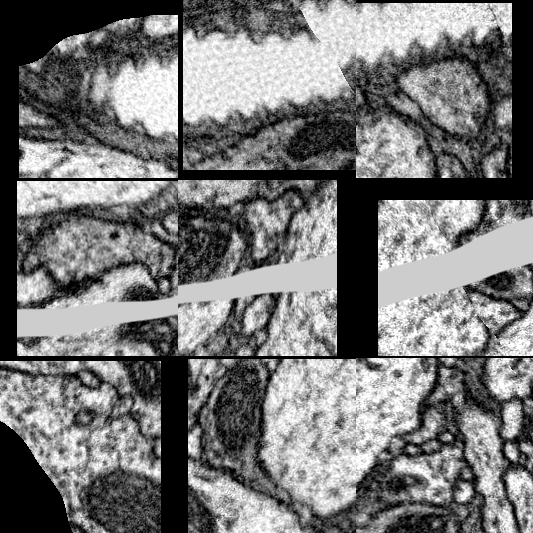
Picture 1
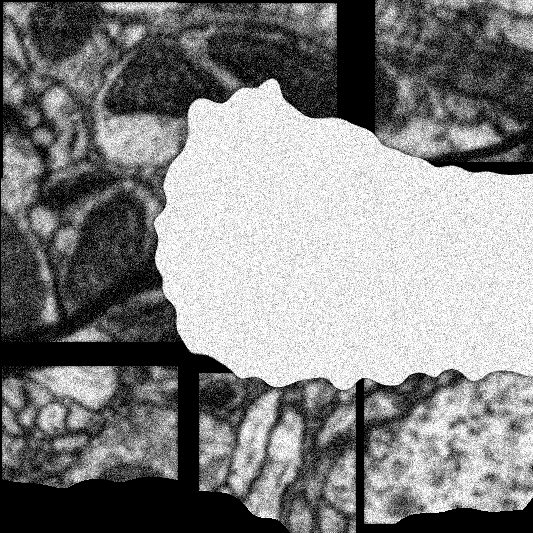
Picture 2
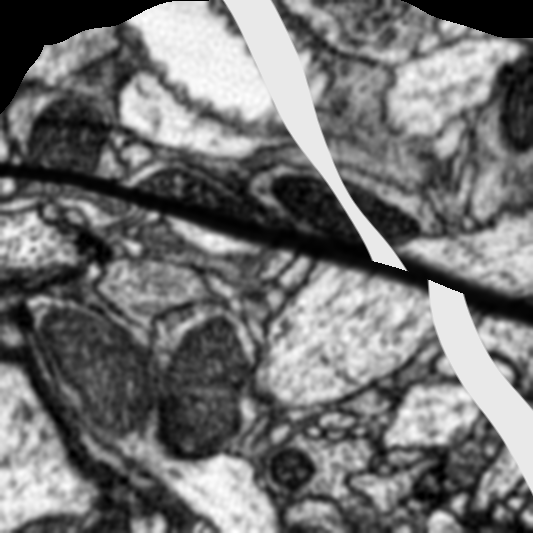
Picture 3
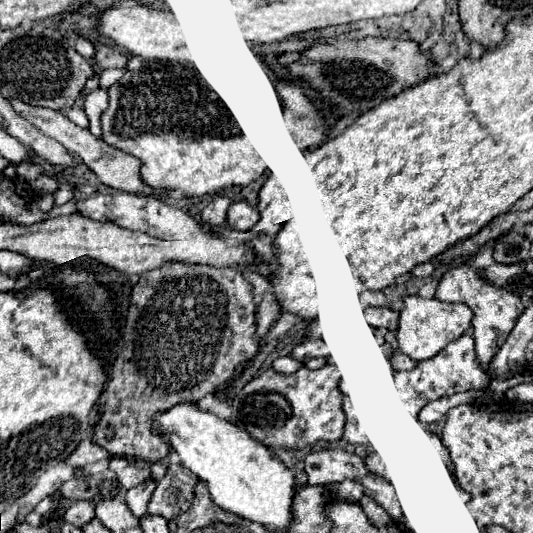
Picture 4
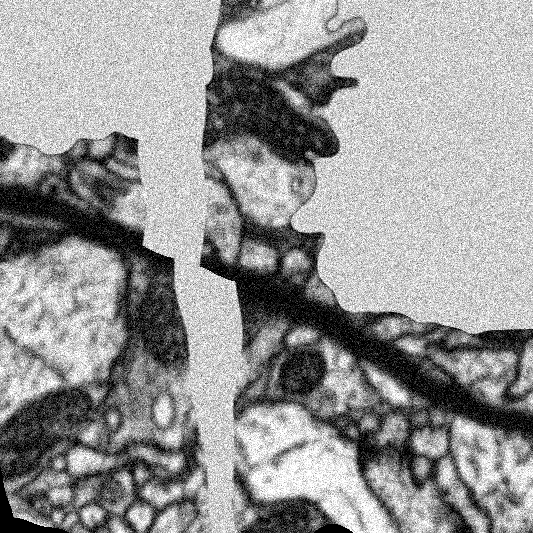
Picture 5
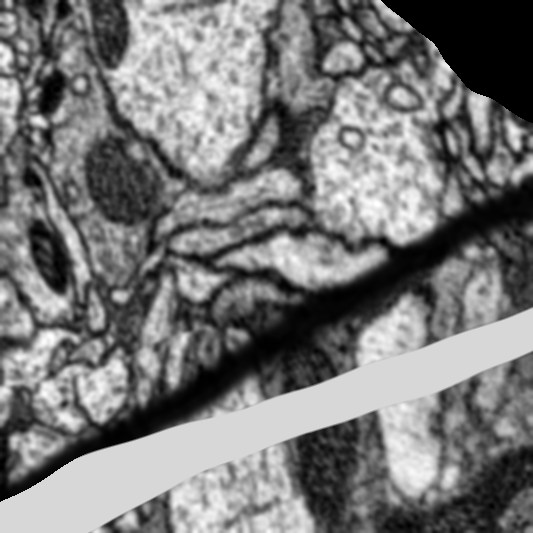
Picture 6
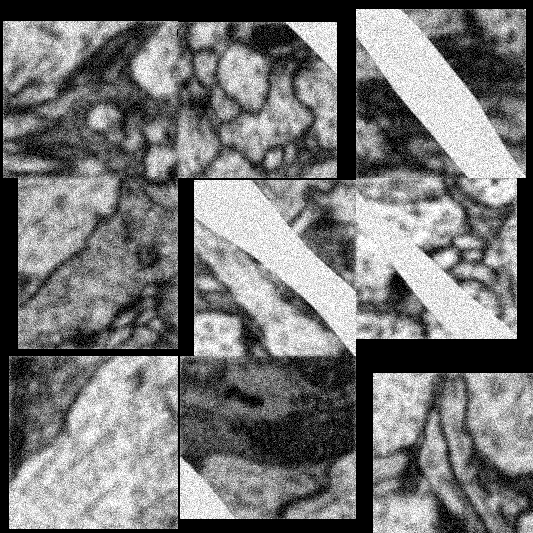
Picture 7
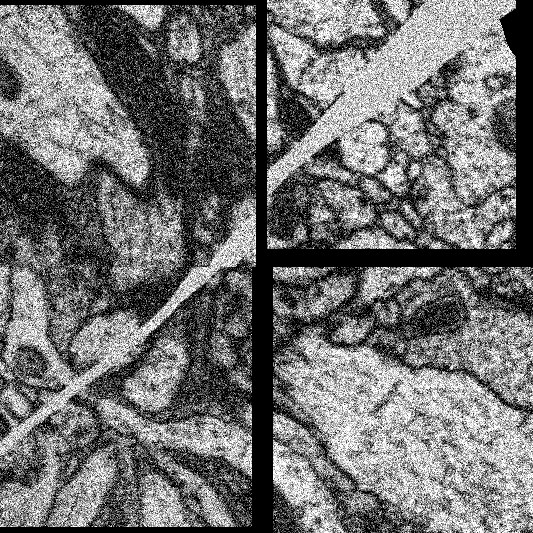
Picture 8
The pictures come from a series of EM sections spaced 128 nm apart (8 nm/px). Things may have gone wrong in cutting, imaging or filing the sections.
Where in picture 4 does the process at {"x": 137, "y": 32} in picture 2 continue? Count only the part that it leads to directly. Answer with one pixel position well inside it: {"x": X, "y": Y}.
{"x": 107, "y": 58}

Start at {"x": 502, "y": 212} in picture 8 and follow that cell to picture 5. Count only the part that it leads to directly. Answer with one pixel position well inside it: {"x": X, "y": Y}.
{"x": 325, "y": 377}

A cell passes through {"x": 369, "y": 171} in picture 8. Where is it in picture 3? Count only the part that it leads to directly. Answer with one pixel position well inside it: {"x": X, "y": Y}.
{"x": 431, "y": 415}

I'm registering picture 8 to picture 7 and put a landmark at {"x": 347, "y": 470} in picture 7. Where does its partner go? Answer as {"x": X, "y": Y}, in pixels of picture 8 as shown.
{"x": 82, "y": 185}

